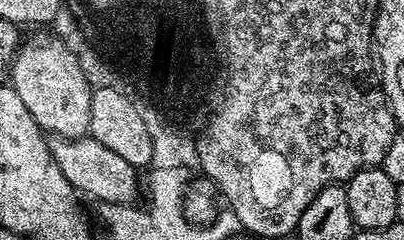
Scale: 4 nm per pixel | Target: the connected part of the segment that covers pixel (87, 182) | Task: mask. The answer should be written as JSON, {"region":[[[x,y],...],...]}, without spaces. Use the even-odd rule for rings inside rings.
{"region":[[[85,137],[82,139],[62,139],[53,138],[50,143],[54,161],[58,161],[58,169],[66,176],[66,181],[77,191],[89,195],[92,199],[97,199],[97,204],[106,203],[132,203],[135,195],[142,191],[142,179],[138,176],[138,169],[130,165],[118,153],[113,153],[111,149],[106,149],[102,141]]]}

